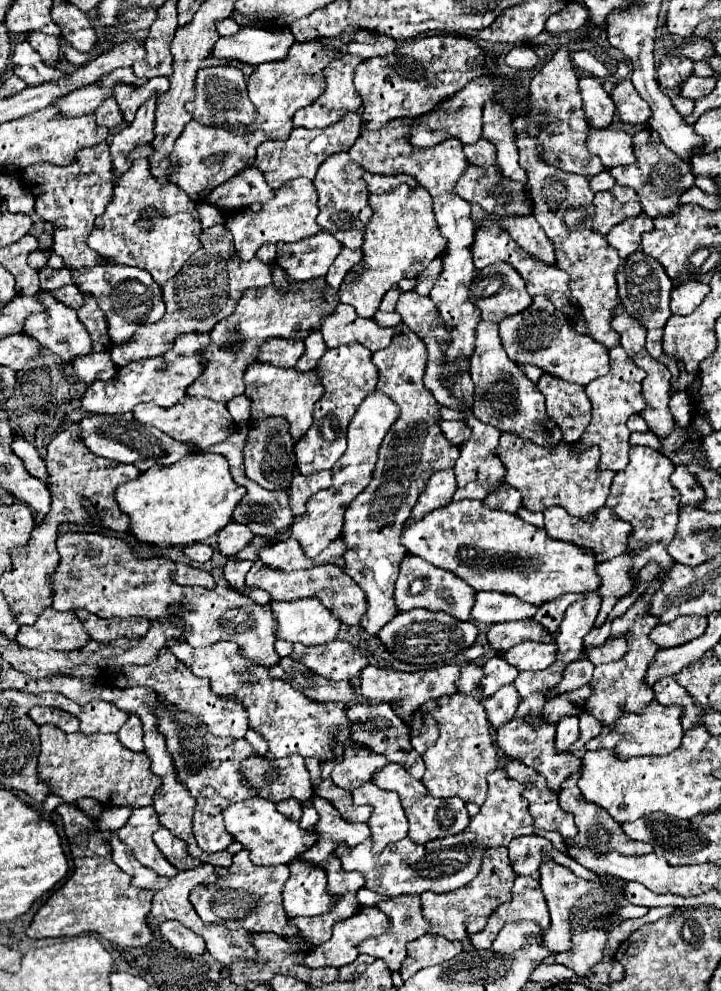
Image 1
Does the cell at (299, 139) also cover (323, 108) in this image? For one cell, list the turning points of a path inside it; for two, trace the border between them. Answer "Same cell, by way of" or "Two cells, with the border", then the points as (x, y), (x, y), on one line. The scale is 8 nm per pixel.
Two cells, with the border (294, 128), (324, 129), (341, 121), (347, 113), (360, 111)

